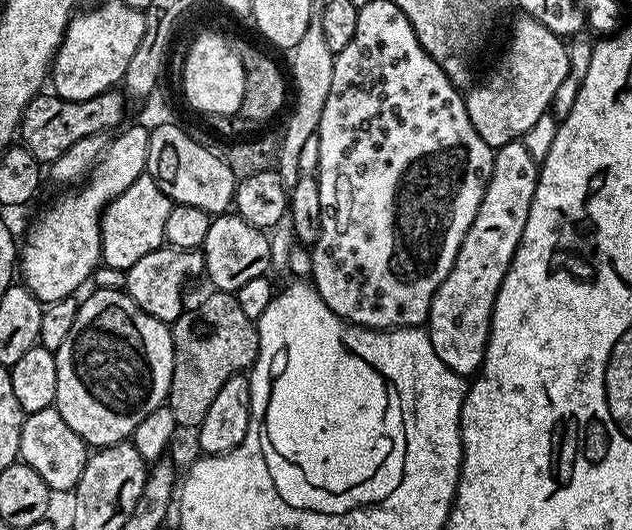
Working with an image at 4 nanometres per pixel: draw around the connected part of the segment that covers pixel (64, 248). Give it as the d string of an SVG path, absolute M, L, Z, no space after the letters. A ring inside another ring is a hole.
M141 125L124 129L116 134L118 137L114 141L112 138L106 144L104 153L89 170L87 180L72 191L62 192L65 194L58 201L51 202L38 215L37 222L25 237L25 245L23 241L20 246L20 280L42 303L74 296L78 292L76 289L88 277L90 280L94 276L101 261L101 215L116 197L123 195L123 191L146 172L149 129Z

